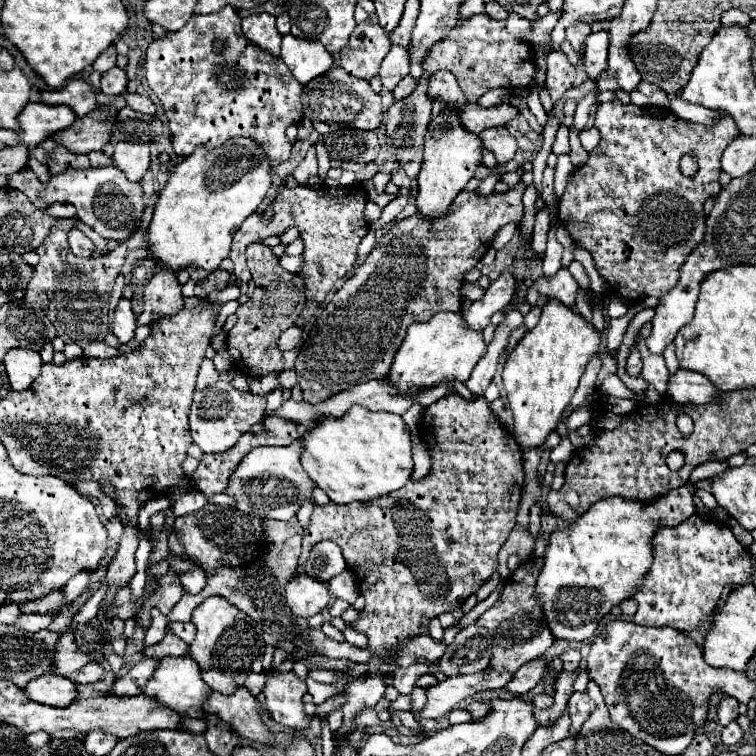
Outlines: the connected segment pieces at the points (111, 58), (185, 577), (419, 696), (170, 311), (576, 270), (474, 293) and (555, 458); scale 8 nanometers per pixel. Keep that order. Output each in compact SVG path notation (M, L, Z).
M109 46L105 52L101 52L99 54L99 58L95 60L95 64L93 64L93 68L97 70L97 72L109 72L113 66L115 66L115 60L117 60L117 52L115 52L115 46Z
M193 568L193 570L189 570L189 572L183 572L183 574L179 574L179 578L181 578L183 588L185 588L189 594L197 594L197 592L201 592L203 586L205 586L205 572L203 572L201 568Z
M415 688L412 691L412 713L418 712L419 710L421 710L421 708L423 708L423 706L425 706L425 702L427 701L426 692L427 690L423 690L421 688Z
M159 268L159 272L145 286L143 294L145 310L137 316L139 326L151 324L161 316L173 316L183 308L181 284L175 272L165 272L165 268Z
M573 260L570 263L568 270L577 281L580 288L585 288L585 290L587 291L590 290L590 280L583 266L579 262L577 262L576 260Z
M463 282L461 284L461 296L465 296L465 298L469 298L469 300L477 300L477 298L481 298L483 296L483 288L479 286L479 284L471 284L471 282Z
M563 436L561 442L559 442L559 446L551 450L551 462L555 462L555 464L557 462L567 462L569 456L571 456L571 452L573 452L571 440L569 440L569 436Z

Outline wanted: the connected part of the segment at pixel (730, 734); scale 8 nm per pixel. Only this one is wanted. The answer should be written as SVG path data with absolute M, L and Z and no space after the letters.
M731 722L731 724L727 724L727 726L721 730L721 740L723 740L723 744L739 744L741 738L743 738L743 730L739 728L737 722Z

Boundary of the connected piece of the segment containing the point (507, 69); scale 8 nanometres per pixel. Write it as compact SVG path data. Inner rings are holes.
M485 14L473 16L465 24L457 24L443 40L439 40L423 60L423 70L433 74L435 70L447 68L455 72L455 78L465 94L465 98L473 104L491 88L521 88L533 80L535 62L533 52L527 42L511 36L505 30L505 22L491 20Z

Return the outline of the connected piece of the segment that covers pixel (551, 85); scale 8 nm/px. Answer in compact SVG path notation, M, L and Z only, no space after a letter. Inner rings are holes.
M551 52L547 56L547 82L545 88L553 100L563 98L565 90L571 88L575 80L575 68L567 62L563 52Z

